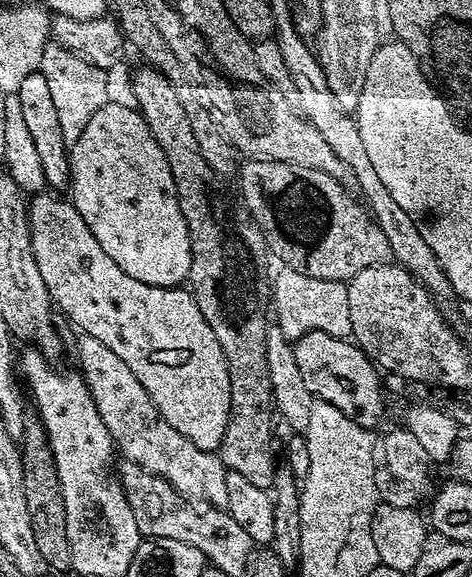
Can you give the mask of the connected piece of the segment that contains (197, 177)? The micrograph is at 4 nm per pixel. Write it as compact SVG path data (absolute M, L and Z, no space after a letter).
M140 65L140 68L131 72L131 87L132 99L135 106L143 115L146 125L150 129L150 133L158 141L158 145L162 149L162 153L166 157L166 161L170 165L170 173L174 177L174 185L176 186L176 196L178 197L178 209L182 209L182 217L186 219L186 229L190 235L190 273L186 280L187 286L192 292L194 301L198 305L198 309L202 309L202 317L206 317L206 325L210 325L210 329L214 329L214 337L218 337L218 345L222 345L222 357L226 357L226 369L230 373L230 413L226 421L226 433L220 442L219 457L223 461L224 466L229 471L239 473L240 476L246 477L246 481L251 481L254 485L265 489L271 488L274 481L275 471L278 466L278 455L272 452L272 415L274 419L274 404L272 401L272 386L270 385L270 369L266 365L266 341L268 340L268 328L270 319L264 316L264 311L260 308L260 303L256 300L256 287L252 284L252 263L248 260L248 247L240 240L240 235L236 232L236 227L232 224L232 219L228 216L228 207L224 204L224 199L220 196L220 187L218 184L218 176L210 169L210 165L206 165L206 161L202 161L202 153L198 153L198 141L194 141L194 133L190 129L190 117L186 117L186 109L182 109L182 101L178 101L178 93L174 93L174 89L170 85L170 81L166 81L166 77L161 71L155 71L153 67Z

